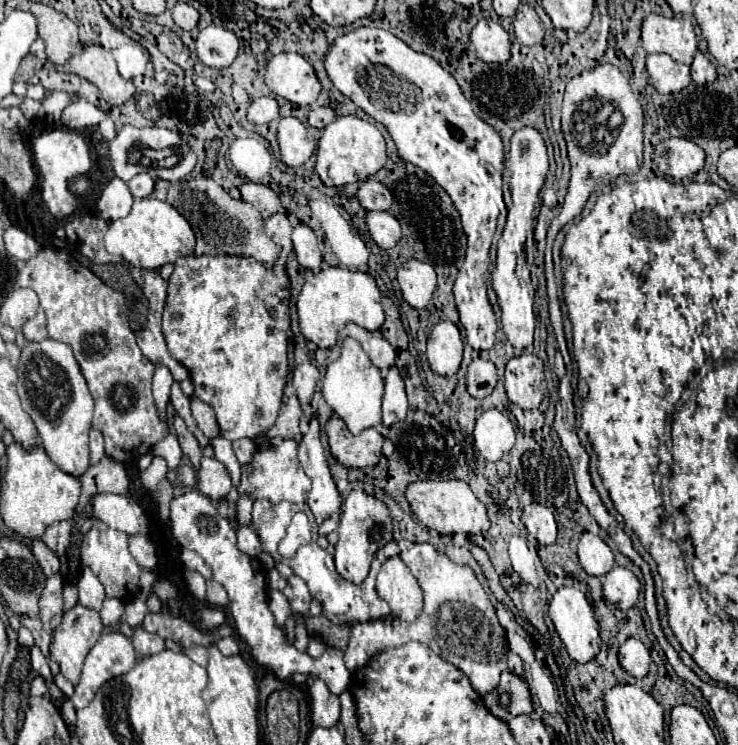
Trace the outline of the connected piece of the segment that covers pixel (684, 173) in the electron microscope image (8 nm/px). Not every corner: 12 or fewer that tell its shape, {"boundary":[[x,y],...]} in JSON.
{"boundary":[[670,137],[654,149],[664,175],[682,181],[704,167],[704,149]]}

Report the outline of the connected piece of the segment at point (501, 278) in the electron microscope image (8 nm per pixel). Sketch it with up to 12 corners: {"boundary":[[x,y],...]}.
{"boundary":[[542,135],[510,139],[510,193],[492,287],[508,343],[534,337],[526,233],[546,173]]}

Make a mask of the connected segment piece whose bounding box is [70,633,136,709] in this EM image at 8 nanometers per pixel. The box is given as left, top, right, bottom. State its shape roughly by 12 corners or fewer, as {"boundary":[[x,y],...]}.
{"boundary":[[106,633],[90,649],[70,697],[86,707],[112,677],[136,665],[132,641]]}

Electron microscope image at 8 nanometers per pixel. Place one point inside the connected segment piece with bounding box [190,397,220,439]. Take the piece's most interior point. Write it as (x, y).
(204, 414)

